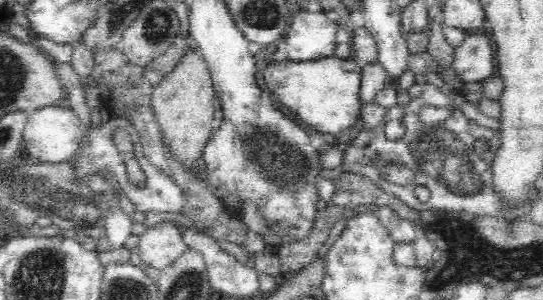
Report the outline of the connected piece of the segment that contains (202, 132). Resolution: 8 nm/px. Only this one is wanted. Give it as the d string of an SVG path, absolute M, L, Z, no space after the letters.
M194 44L179 59L173 70L154 87L152 97L165 143L171 146L173 155L181 165L191 168L210 142L211 132L213 132L211 122L218 107L208 64Z

